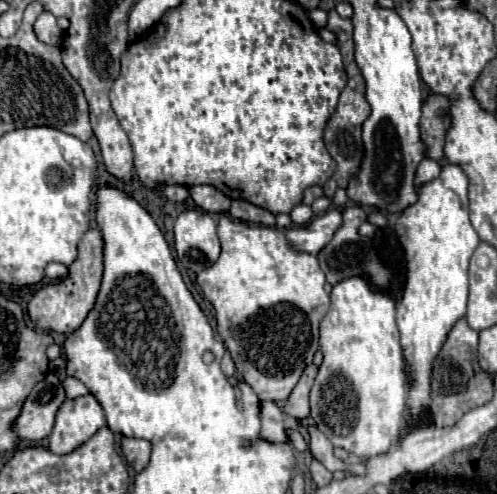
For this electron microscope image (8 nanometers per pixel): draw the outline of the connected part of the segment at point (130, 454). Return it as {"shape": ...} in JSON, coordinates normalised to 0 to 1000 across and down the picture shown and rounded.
{"shape":[[[245,887],[241,891],[241,907],[245,919],[254,927],[254,935],[274,951],[290,951],[294,939],[302,935],[302,895],[294,891],[278,891],[278,887]]]}

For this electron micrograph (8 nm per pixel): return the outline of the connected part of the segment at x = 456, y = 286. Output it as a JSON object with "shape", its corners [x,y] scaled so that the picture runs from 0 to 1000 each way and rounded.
{"shape":[[[897,332],[877,364],[845,377],[841,409],[801,437],[797,474],[817,526],[817,579],[809,607],[797,619],[809,717],[829,769],[817,830],[829,846],[841,846],[865,822],[873,729],[897,692],[905,664],[938,636],[942,526],[966,494],[966,482],[946,453],[938,352],[922,336]]]}

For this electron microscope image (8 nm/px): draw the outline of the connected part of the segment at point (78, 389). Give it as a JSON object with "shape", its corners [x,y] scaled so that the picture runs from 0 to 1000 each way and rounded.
{"shape":[[[137,761],[129,769],[129,785],[133,785],[137,806],[153,806],[153,802],[165,802],[165,798],[177,798],[181,794],[157,765],[145,765],[145,761]]]}

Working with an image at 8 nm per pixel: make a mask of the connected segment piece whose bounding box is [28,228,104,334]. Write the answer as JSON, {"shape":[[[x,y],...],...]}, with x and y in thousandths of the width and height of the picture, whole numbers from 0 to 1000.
{"shape":[[[185,462],[165,478],[157,494],[157,526],[141,538],[141,559],[133,567],[80,583],[68,595],[64,611],[56,615],[72,636],[80,636],[80,640],[60,640],[68,660],[105,672],[129,672],[129,676],[145,676],[149,668],[157,668],[173,648],[177,632],[189,623],[189,607],[197,599],[201,571],[205,571],[205,547],[209,547],[209,486],[201,466]]]}

